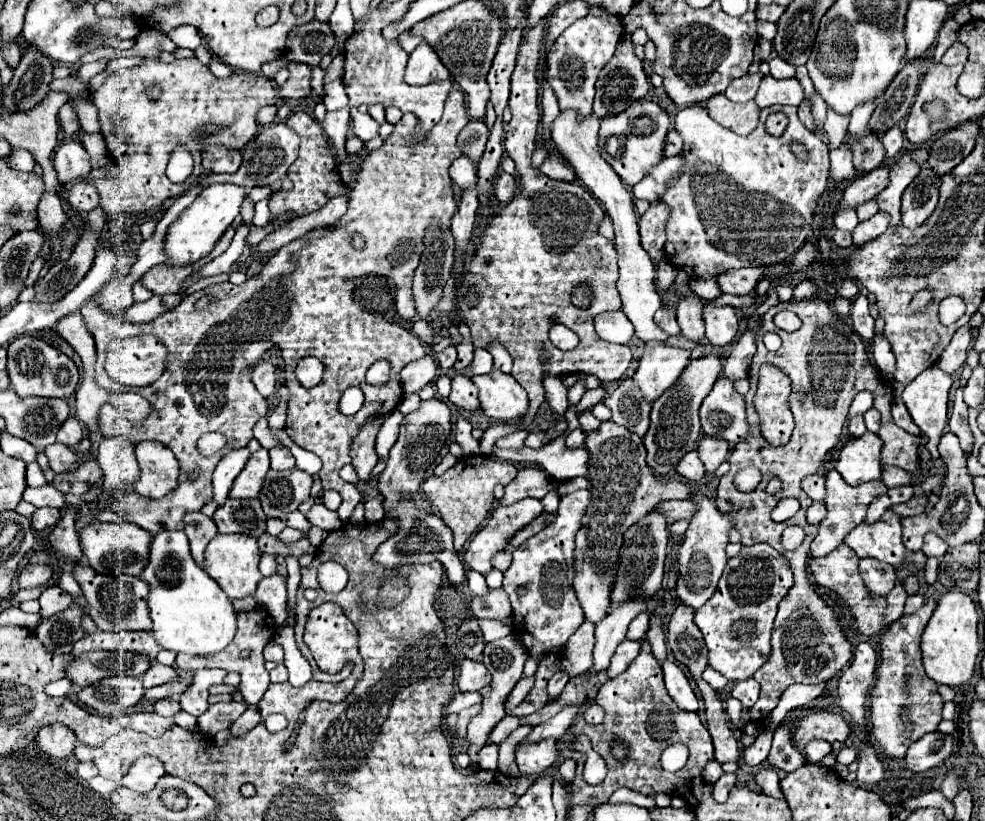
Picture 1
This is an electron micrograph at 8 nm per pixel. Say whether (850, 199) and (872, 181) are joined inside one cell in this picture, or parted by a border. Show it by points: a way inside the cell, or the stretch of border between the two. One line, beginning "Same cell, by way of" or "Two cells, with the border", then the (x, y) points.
Same cell, by way of (859, 190)

